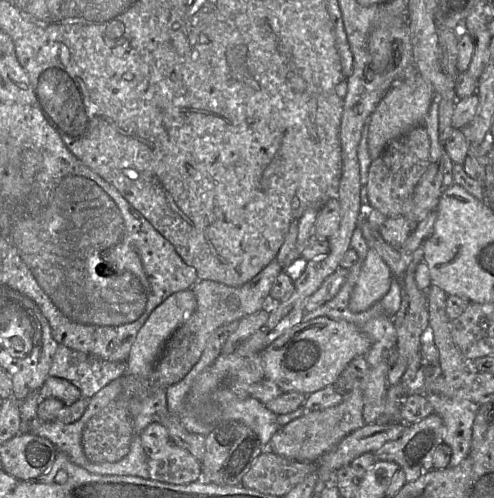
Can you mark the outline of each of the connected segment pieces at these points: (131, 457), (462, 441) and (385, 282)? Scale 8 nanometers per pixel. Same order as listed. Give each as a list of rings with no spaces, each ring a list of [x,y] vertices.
[[[134,435],[128,453],[117,462],[84,463],[84,469],[99,475],[136,476],[149,479],[148,456],[139,435]]]
[[[427,393],[427,399],[445,425],[444,443],[451,448],[448,467],[459,465],[470,452],[473,424],[476,416],[475,406],[468,401]]]
[[[369,249],[351,292],[349,309],[359,313],[380,302],[389,291],[391,281],[389,266],[374,249]]]

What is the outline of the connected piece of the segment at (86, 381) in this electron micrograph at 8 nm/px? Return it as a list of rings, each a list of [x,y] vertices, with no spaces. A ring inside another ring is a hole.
[[[59,344],[53,356],[49,374],[68,380],[80,390],[82,397],[90,398],[110,382],[124,375],[126,369],[127,360],[122,362],[107,361]]]

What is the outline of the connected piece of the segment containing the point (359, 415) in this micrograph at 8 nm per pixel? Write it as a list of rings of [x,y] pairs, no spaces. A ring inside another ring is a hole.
[[[358,385],[343,394],[342,402],[320,411],[313,411],[280,427],[269,441],[267,448],[273,453],[297,461],[316,461],[330,451],[344,437],[364,425],[363,393]]]

